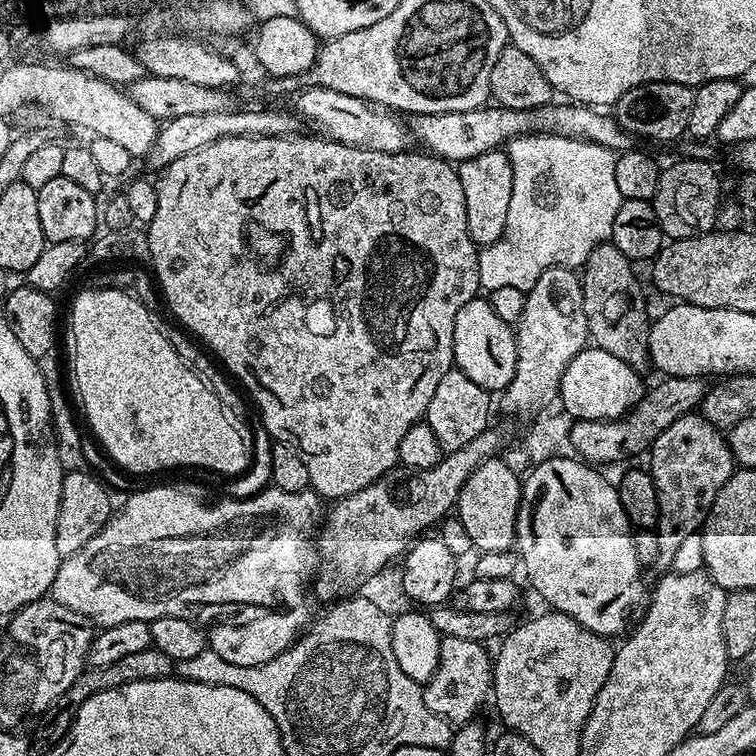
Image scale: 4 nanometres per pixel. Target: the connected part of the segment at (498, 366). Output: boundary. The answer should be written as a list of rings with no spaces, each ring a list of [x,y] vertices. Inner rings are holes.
[[[487,299],[471,300],[458,310],[458,318],[454,318],[454,364],[459,372],[470,378],[470,382],[482,386],[489,394],[503,393],[514,378],[516,333],[513,325],[502,322],[502,318],[494,314]]]

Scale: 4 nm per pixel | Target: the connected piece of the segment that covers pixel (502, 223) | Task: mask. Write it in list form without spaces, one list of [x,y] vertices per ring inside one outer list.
[[[493,150],[459,161],[458,171],[462,182],[462,195],[466,198],[466,230],[478,245],[488,245],[503,238],[507,226],[506,214],[510,210],[510,193],[514,191],[514,170],[507,151]]]

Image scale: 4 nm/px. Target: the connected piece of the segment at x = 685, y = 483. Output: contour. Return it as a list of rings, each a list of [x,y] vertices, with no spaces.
[[[700,414],[683,416],[674,426],[666,426],[652,443],[651,456],[650,471],[654,490],[658,490],[658,522],[654,529],[656,564],[664,568],[660,570],[668,570],[682,542],[705,527],[718,490],[732,476],[734,461],[725,433]]]

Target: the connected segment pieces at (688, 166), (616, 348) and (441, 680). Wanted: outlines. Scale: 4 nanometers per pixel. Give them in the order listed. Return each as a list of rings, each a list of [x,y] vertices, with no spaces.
[[[680,158],[677,164],[672,164],[669,168],[665,167],[661,171],[656,197],[650,203],[656,212],[658,226],[669,241],[694,238],[695,235],[706,234],[717,227],[716,215],[720,212],[720,176],[712,163],[711,159]]]
[[[611,242],[595,246],[582,267],[584,309],[591,343],[606,350],[606,354],[614,354],[614,358],[626,362],[626,366],[644,370],[650,364],[648,343],[652,320],[648,316],[648,304],[644,301],[640,280],[632,268],[635,268],[633,261],[628,260],[618,246]]]
[[[445,636],[441,639],[438,666],[434,670],[434,674],[428,679],[428,683],[423,685],[426,707],[434,714],[438,714],[438,718],[447,720],[453,726],[467,724],[477,719],[476,711],[483,706],[484,699],[489,699],[492,691],[492,665],[494,660],[486,649],[487,647],[484,644],[470,642],[466,638]]]

